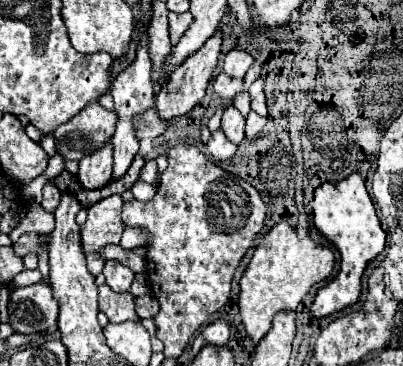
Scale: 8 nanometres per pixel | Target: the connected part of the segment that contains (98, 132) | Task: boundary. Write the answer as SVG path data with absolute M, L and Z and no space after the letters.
M98 102L88 104L72 120L52 132L56 150L64 160L80 160L100 148L114 132L116 112L102 108Z

